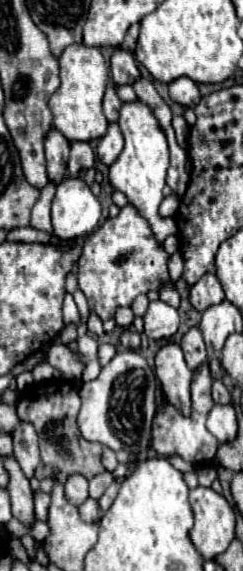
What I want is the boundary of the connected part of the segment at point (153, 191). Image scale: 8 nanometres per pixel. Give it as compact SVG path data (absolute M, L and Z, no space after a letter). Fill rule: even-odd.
M126 102L120 110L118 126L124 134L124 150L110 166L110 186L118 192L124 192L128 204L132 204L138 214L142 214L152 228L152 234L158 244L164 242L166 234L176 234L176 224L172 220L164 220L158 216L158 206L162 202L162 188L166 184L166 170L168 170L168 142L166 136L154 118L152 110L142 102Z

